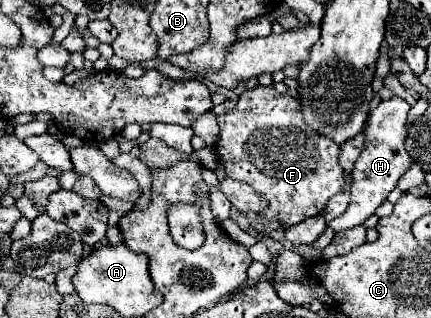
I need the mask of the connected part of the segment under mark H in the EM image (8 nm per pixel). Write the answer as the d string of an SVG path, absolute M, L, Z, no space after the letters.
M392 97L392 99L382 101L370 113L368 127L364 131L366 133L366 149L358 157L354 171L352 171L352 185L350 185L350 191L352 191L350 199L352 201L340 217L336 217L328 223L330 229L346 231L356 225L362 225L372 215L372 211L376 211L376 207L384 203L386 195L398 185L400 177L410 169L412 159L408 157L408 153L404 149L404 139L408 133L408 127L406 127L408 111L410 111L410 105L404 99Z

